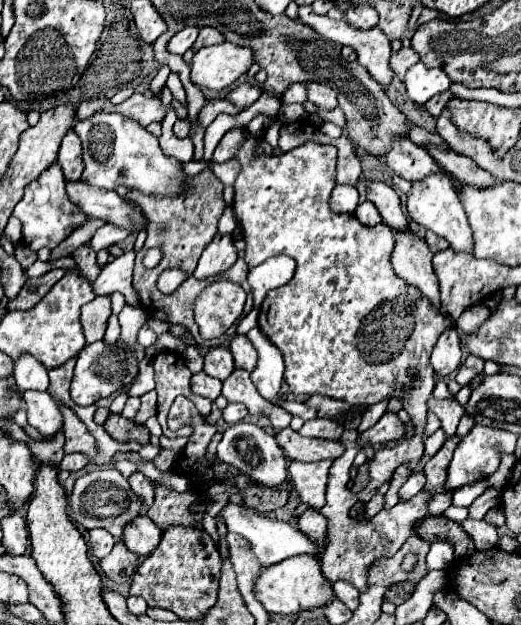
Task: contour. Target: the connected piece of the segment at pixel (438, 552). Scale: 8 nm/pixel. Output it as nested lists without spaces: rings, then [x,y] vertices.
[[[447,542],[431,544],[425,558],[429,570],[443,570],[451,560],[453,560],[453,544],[447,544]]]

